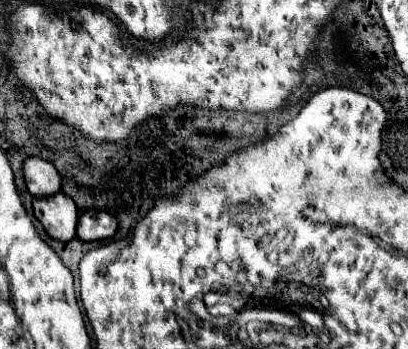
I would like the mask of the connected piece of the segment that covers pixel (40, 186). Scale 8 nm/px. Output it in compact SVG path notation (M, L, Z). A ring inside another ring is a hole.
M29 157L23 163L23 179L25 179L25 187L33 197L45 197L45 195L53 195L61 189L61 179L57 169L39 159L39 157Z

